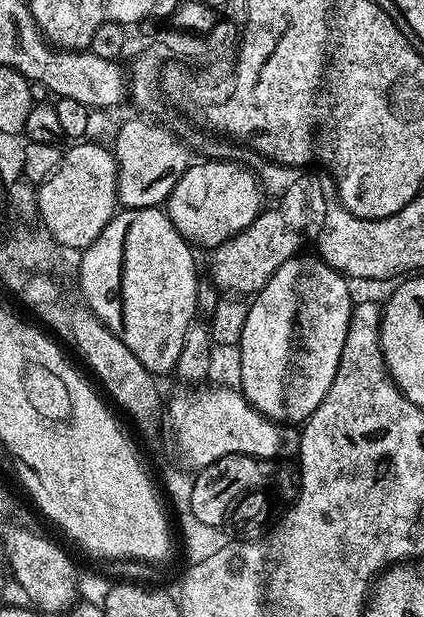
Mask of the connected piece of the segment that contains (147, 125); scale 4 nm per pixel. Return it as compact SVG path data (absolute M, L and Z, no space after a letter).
M143 116L131 118L119 131L116 129L113 153L119 169L117 192L118 205L123 208L140 210L146 206L162 207L173 192L177 180L187 170L189 165L189 150L182 141L179 142L170 134L166 125Z

